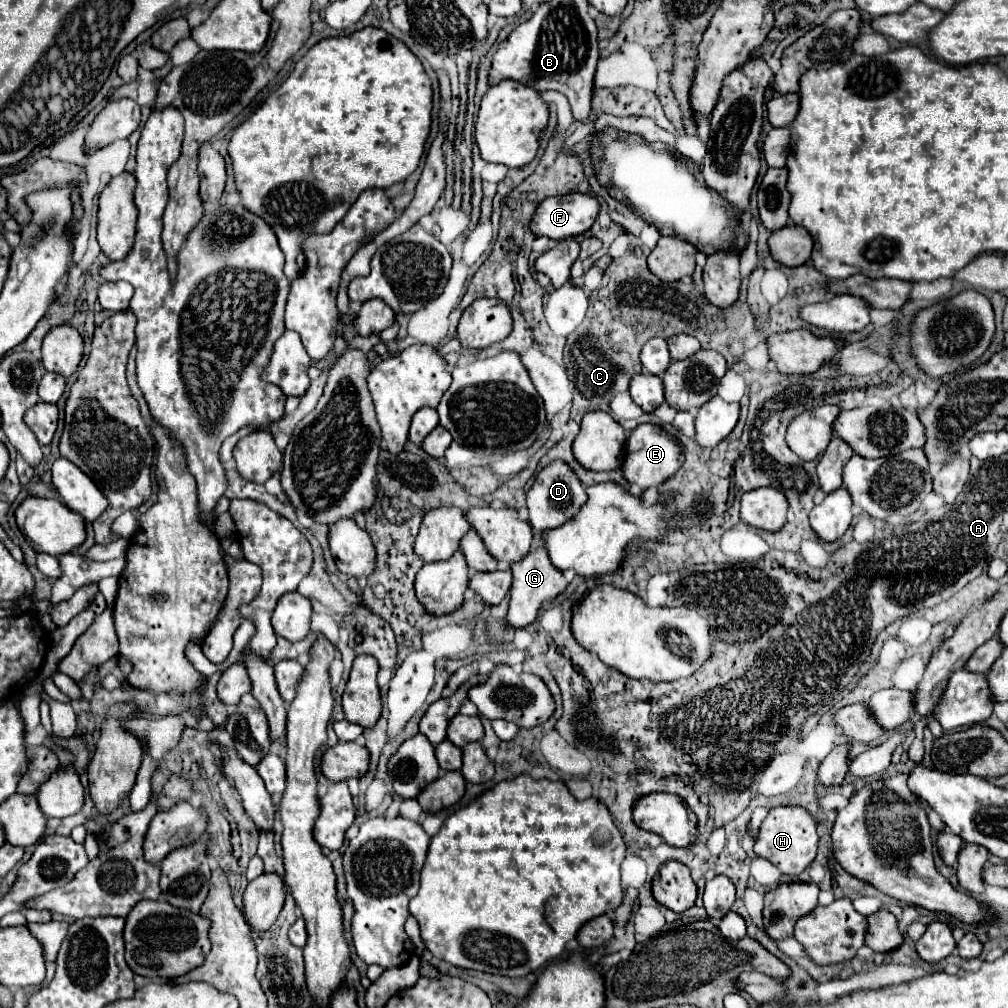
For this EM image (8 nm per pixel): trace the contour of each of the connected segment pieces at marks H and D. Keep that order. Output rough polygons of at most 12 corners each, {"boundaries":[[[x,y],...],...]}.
{"boundaries":[[[804,807],[770,809],[754,845],[786,875],[802,873],[818,849]],[[562,459],[528,489],[530,523],[544,533],[584,505],[586,491]]]}

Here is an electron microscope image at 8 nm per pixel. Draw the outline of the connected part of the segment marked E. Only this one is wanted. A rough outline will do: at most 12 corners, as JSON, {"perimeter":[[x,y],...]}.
{"perimeter":[[660,425],[630,433],[622,471],[640,489],[682,467],[682,447]]}

